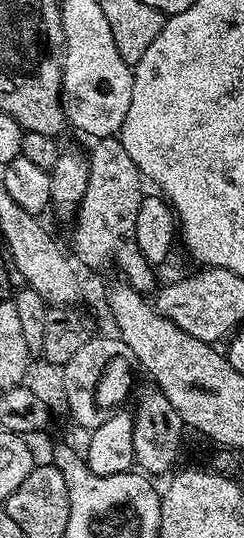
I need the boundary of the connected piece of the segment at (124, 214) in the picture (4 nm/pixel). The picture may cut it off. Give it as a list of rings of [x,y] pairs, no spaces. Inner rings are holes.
[[[117,136],[97,140],[94,145],[87,152],[87,190],[77,206],[75,223],[72,225],[73,236],[77,239],[77,252],[87,267],[105,268],[108,264],[114,264],[125,275],[122,277],[129,287],[142,294],[152,293],[155,268],[143,258],[135,242],[135,218],[139,218],[143,177],[135,162],[131,162],[131,154],[123,150],[123,142]]]

